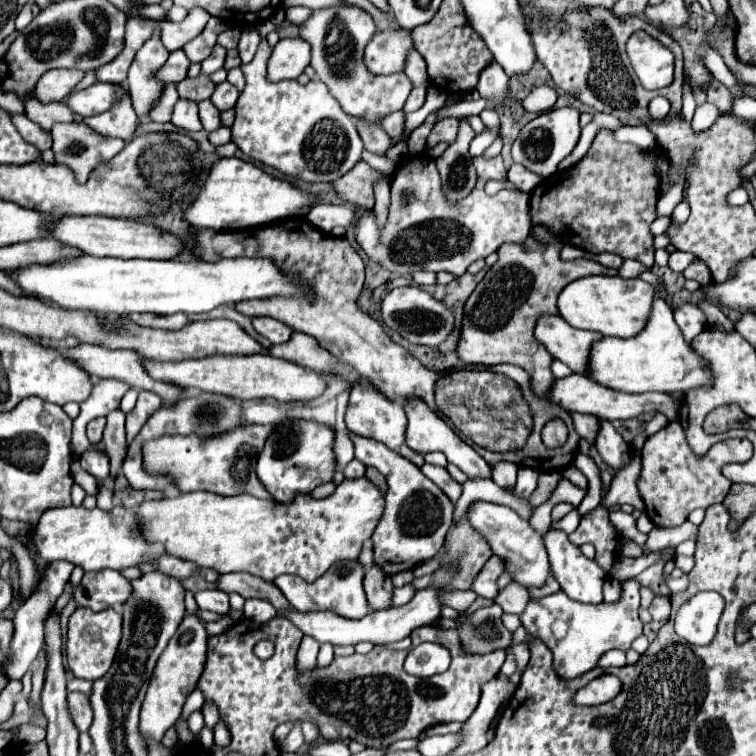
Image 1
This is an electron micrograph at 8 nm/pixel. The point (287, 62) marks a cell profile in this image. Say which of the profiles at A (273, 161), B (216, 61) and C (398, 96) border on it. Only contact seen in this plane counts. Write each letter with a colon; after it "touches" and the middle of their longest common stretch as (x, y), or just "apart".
A: touches (267, 71)
B: apart
C: touches (309, 44)

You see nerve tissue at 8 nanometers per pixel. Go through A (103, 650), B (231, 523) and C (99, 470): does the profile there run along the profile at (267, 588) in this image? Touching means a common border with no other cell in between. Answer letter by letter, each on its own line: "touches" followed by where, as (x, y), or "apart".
A: apart
B: touches (247, 572)
C: apart

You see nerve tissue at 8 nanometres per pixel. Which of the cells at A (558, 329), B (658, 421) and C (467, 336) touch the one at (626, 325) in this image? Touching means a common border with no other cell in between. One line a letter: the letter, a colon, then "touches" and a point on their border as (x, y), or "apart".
A: touches (577, 327)
B: apart
C: touches (580, 278)

